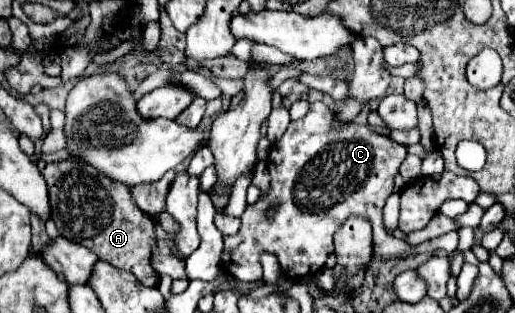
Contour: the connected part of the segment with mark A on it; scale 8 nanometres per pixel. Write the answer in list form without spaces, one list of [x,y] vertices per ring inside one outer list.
[[[79,157],[55,163],[39,161],[37,165],[49,187],[51,217],[61,237],[91,249],[101,261],[107,261],[117,269],[131,273],[155,273],[149,261],[151,247],[157,243],[155,223],[135,205],[127,185],[111,181]]]

